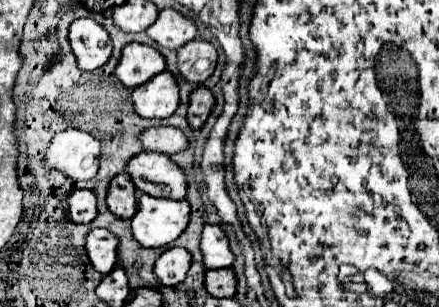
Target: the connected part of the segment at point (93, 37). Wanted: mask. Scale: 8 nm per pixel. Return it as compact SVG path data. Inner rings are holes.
M92 18L74 20L70 24L68 40L80 70L100 68L104 60L108 60L112 54L112 42L108 32ZM104 44L106 44L106 58L104 58Z

